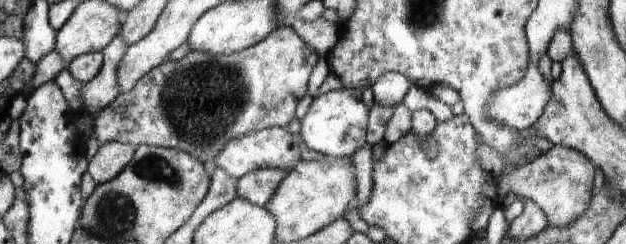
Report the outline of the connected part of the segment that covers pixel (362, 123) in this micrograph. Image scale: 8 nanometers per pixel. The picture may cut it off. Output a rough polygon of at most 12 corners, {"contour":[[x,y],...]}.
{"contour":[[350,89],[311,99],[301,116],[308,148],[353,157],[369,110]]}

